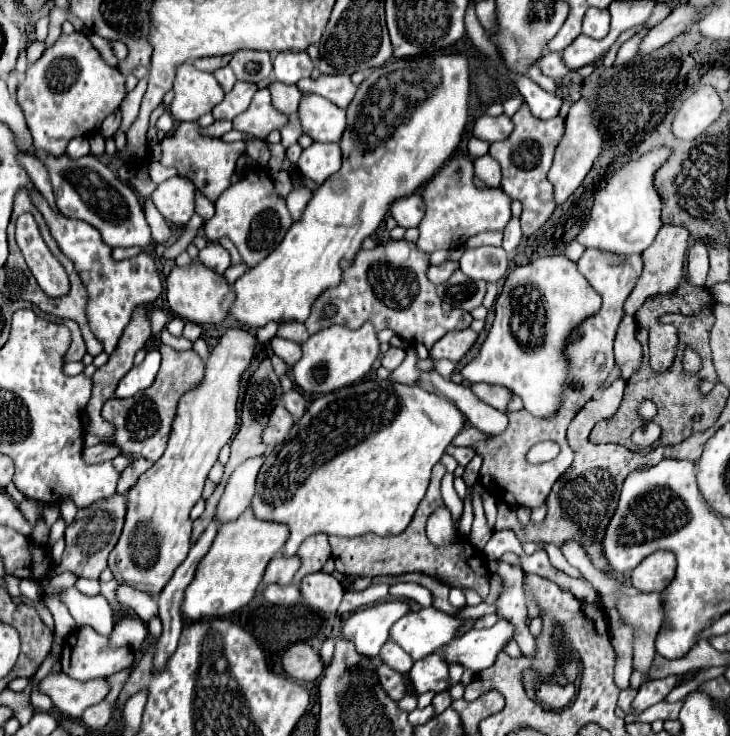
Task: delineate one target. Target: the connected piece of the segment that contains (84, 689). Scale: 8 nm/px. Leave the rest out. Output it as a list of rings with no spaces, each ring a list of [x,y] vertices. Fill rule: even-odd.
[[[61,670],[43,678],[39,682],[39,690],[47,694],[63,714],[79,720],[85,708],[101,702],[107,696],[109,686],[105,678],[79,682]]]

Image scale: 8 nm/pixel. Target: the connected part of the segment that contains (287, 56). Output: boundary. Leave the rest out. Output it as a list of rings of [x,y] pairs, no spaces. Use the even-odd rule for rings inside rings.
[[[279,52],[273,60],[275,80],[283,84],[297,84],[301,78],[311,76],[313,62],[307,52]]]

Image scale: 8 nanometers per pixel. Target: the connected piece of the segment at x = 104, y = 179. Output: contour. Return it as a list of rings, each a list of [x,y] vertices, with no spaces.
[[[39,152],[37,158],[45,162],[53,192],[55,204],[61,214],[77,220],[85,220],[101,232],[101,238],[107,246],[139,246],[147,248],[151,244],[151,228],[145,220],[143,206],[131,186],[121,182],[105,164],[101,164],[95,156],[83,156],[77,160],[67,158],[65,154],[53,158],[49,154]]]

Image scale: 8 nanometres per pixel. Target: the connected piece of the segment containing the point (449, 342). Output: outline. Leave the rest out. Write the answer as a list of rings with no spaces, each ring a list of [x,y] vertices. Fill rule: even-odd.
[[[471,328],[447,332],[439,342],[435,342],[435,346],[431,348],[431,356],[435,360],[447,358],[451,362],[459,362],[475,344],[475,340],[477,340],[477,332],[473,332]]]

